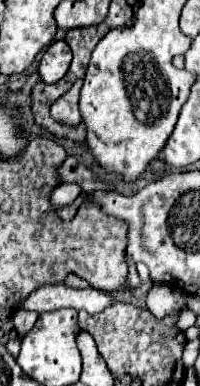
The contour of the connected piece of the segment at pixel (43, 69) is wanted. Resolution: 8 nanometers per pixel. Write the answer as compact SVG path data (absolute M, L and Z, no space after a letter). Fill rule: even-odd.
M54 41L42 55L40 65L38 65L38 73L40 79L46 83L56 83L60 81L72 61L72 51L68 47L66 41Z

